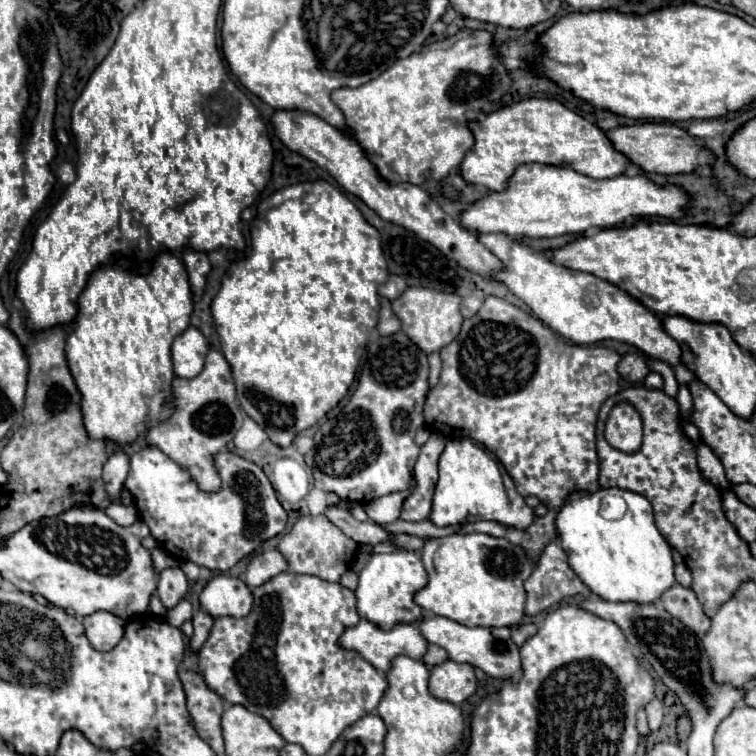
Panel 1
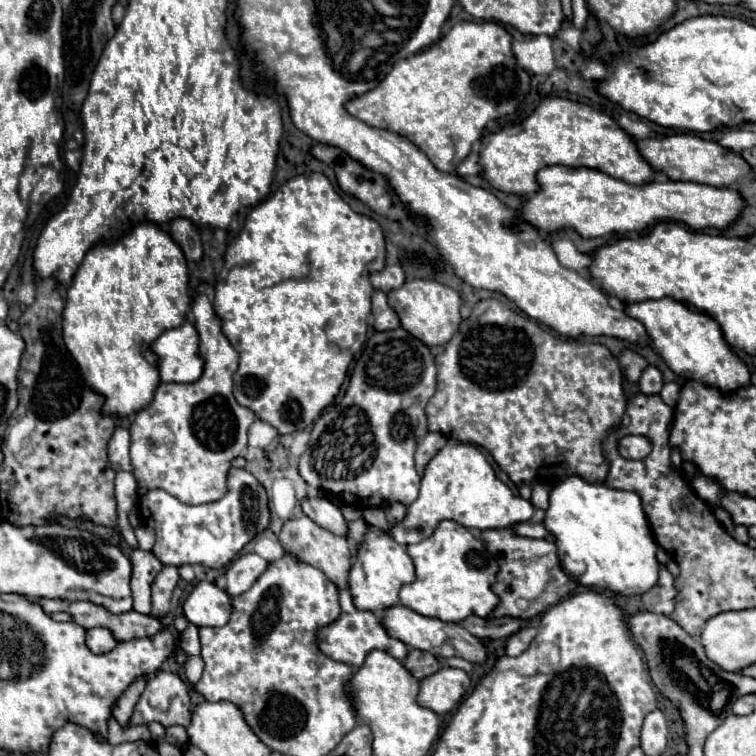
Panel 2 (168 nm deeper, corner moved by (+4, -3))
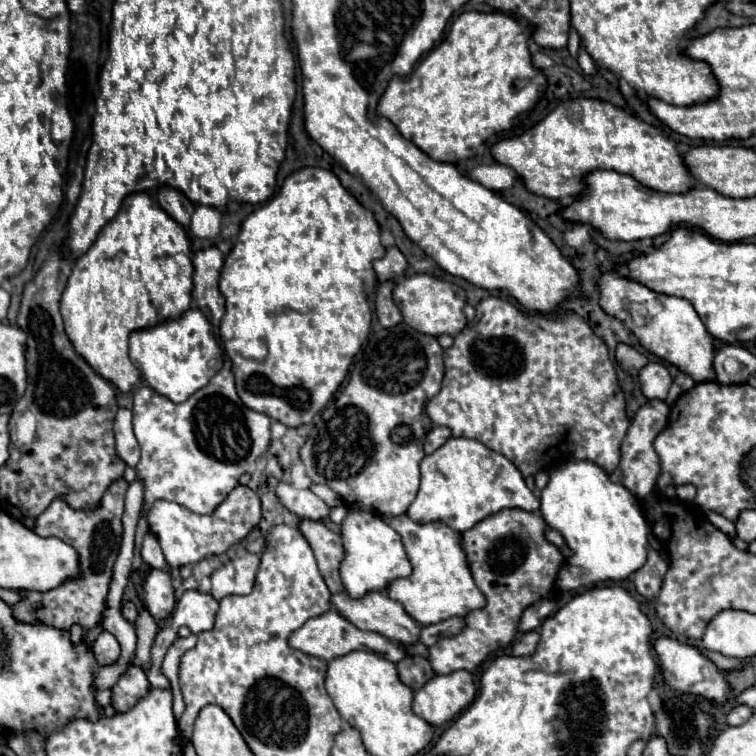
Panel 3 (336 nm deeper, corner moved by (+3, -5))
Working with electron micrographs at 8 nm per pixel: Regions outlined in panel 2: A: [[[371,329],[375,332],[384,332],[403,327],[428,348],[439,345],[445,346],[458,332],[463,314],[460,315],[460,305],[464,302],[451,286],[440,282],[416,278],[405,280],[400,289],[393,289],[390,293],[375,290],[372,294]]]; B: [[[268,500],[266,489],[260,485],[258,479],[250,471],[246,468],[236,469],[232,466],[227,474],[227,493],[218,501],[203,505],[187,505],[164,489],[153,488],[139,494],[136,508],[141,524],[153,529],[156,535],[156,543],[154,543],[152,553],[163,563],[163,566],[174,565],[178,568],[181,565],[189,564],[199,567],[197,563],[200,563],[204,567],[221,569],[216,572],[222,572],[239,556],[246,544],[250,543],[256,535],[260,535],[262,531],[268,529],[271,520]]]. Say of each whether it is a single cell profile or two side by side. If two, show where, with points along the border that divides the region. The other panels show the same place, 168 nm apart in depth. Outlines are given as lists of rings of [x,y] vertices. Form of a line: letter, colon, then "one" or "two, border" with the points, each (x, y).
A: two, border (387, 294), (386, 301), (395, 313), (401, 326)
B: one

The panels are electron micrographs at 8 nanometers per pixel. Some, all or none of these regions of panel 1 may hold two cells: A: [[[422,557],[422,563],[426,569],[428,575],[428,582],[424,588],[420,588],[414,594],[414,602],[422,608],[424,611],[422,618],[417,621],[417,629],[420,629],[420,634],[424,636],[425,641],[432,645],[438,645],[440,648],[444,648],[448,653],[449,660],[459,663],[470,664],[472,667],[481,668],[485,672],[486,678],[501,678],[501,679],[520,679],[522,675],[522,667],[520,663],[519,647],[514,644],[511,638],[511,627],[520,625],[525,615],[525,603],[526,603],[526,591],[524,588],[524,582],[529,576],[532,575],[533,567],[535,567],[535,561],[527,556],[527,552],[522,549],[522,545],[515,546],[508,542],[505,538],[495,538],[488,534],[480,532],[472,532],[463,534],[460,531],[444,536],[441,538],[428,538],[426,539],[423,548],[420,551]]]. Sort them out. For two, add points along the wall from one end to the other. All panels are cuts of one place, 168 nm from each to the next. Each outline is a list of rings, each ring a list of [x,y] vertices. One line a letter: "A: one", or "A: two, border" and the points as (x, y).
A: two, border (424, 612), (443, 615), (470, 626), (507, 626), (509, 628)

